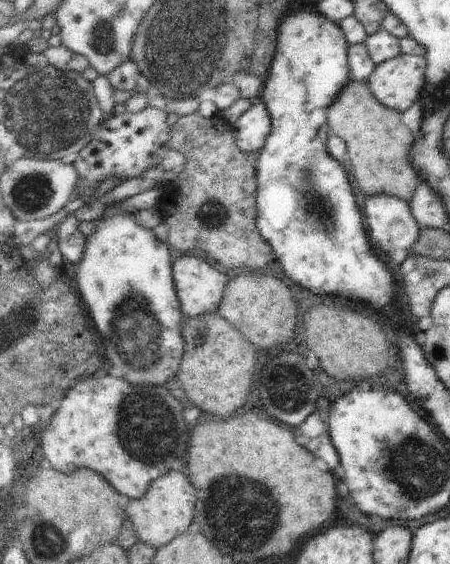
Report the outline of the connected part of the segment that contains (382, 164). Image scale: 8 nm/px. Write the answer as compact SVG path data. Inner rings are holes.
M350 81L341 91L336 103L329 113L331 131L334 135L346 139L350 151L350 167L359 186L368 197L374 195L394 195L409 202L418 185L418 175L409 162L410 149L413 148L414 137L410 129L402 123L402 115L397 109L384 105L376 97L368 81Z

